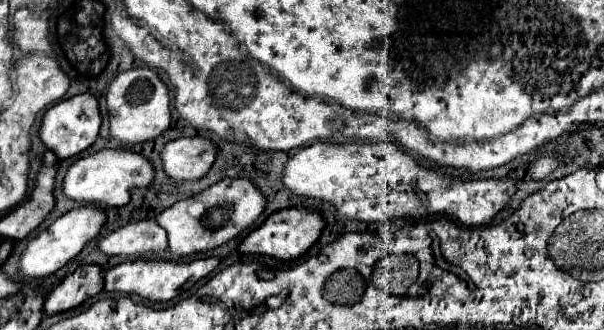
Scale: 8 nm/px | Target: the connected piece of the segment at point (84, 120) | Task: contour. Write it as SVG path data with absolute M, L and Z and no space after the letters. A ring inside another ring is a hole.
M75 95L71 99L65 99L57 105L53 105L39 127L39 139L43 141L43 145L53 151L57 155L57 159L67 159L73 157L81 151L85 151L89 145L93 145L93 141L99 135L99 127L101 127L101 115L99 115L99 107L93 95Z

